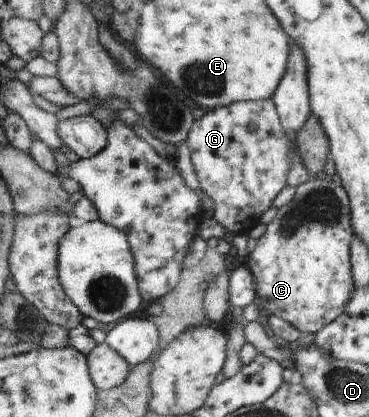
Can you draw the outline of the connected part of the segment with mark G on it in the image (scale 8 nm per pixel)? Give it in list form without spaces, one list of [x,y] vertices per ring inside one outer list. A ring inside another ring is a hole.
[[[273,100],[235,102],[227,107],[205,111],[201,119],[193,120],[186,142],[199,187],[215,203],[214,220],[227,232],[248,235],[260,221],[261,215],[271,207],[273,199],[286,186],[287,174],[291,169],[291,143],[280,125]]]

